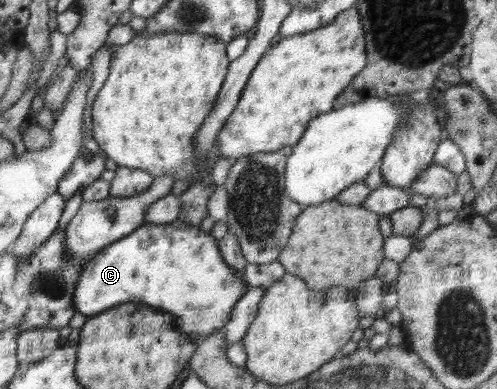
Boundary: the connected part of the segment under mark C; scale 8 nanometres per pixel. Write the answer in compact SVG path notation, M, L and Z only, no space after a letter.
M175 221L169 224L142 224L138 226L131 234L120 238L113 242L106 250L99 250L84 264L83 270L79 275L78 282L76 283L74 292L74 307L77 311L82 312L88 318L93 317L96 314L102 313L103 311L110 309L113 306L123 304L125 302L145 302L149 306L153 306L155 310L160 312L168 312L169 314L175 314L179 320L179 328L191 337L193 340L201 340L205 338L205 335L213 334L216 330L221 328L230 319L233 307L237 304L239 298L246 293L246 282L239 274L234 273L230 266L224 261L222 254L218 247L218 240L215 239L209 232L203 231L200 226L189 225L181 223L181 221Z

